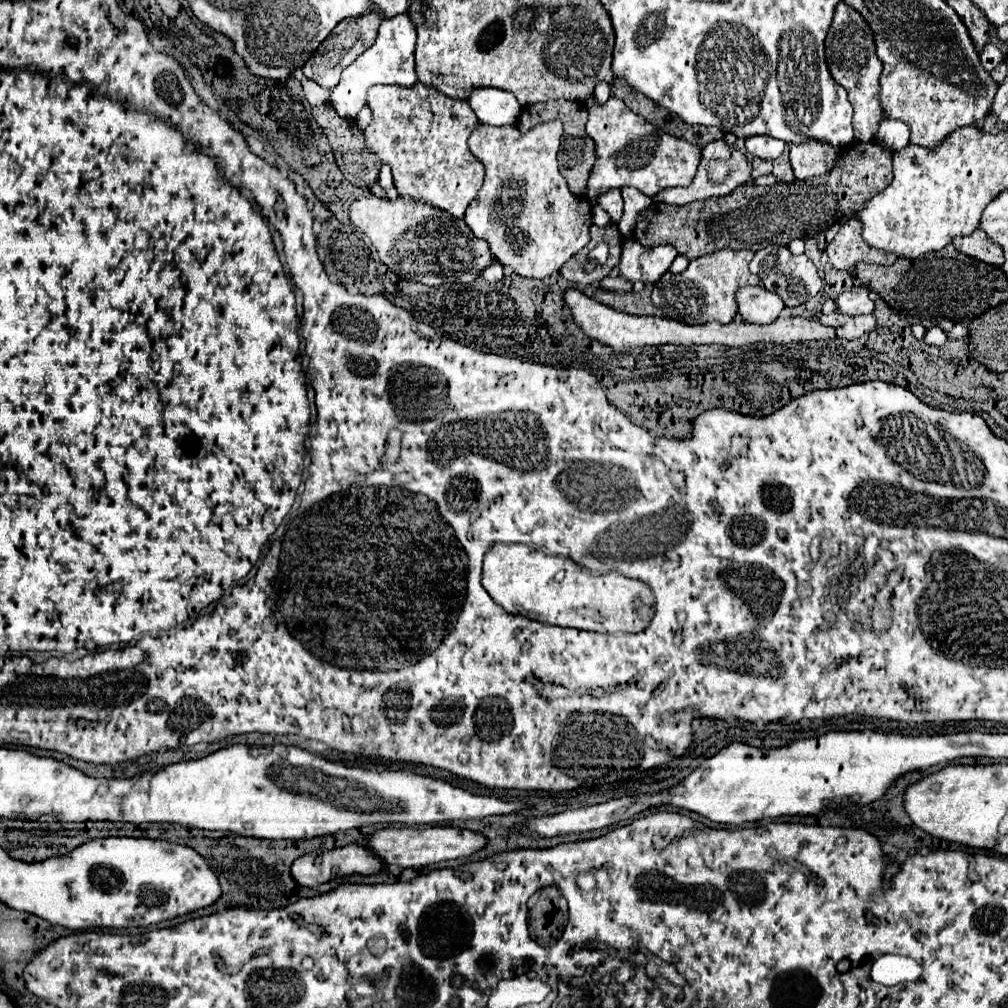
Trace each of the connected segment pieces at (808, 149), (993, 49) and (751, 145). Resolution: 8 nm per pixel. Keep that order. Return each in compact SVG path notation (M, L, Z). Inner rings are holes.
M814 139L800 145L790 145L790 165L796 179L826 175L826 171L832 171L836 165L838 155L842 155L842 147L832 147L830 143L820 143Z
M988 43L982 53L980 53L980 59L982 59L982 65L986 71L992 71L998 63L1002 63L1002 53L1000 49L994 45L994 43Z
M752 135L746 137L746 151L760 159L776 159L782 155L786 143L780 139L772 139L766 135Z

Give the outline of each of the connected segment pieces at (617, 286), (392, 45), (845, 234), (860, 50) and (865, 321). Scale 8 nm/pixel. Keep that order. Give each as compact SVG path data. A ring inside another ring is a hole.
M610 273L600 281L600 287L606 291L632 291L632 283L624 281L618 273Z
M402 13L388 17L382 27L379 27L378 36L372 47L344 69L338 87L330 93L330 103L340 117L356 119L360 109L366 105L366 91L376 83L388 83L398 87L416 87L416 61L414 61L414 47L416 47L416 27L412 19Z
M850 217L840 227L836 237L826 247L826 253L828 253L830 265L838 271L850 271L860 261L868 261L876 265L892 265L898 259L894 253L886 253L864 243L860 235L860 221L854 217Z
M844 1L836 5L834 21L830 25L826 37L826 61L828 69L836 83L840 83L848 91L848 101L854 107L854 141L856 143L870 143L874 133L878 131L878 123L884 117L882 105L878 101L878 79L882 73L882 63L874 53L874 37L868 23L862 19L858 11L852 11Z
M830 313L830 315L820 315L818 321L824 325L830 325L836 329L836 335L842 339L858 339L872 329L876 329L876 317L870 315L844 315L844 313Z

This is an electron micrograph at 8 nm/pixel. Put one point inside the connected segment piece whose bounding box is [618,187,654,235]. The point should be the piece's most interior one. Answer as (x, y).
(634, 201)

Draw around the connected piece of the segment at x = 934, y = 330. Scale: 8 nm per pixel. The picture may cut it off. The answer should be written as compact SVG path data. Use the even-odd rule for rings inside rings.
M932 325L932 327L926 331L924 341L926 341L928 345L944 345L944 343L948 341L948 335L944 333L944 329L942 329L940 325Z

